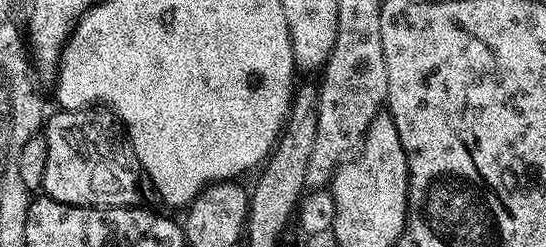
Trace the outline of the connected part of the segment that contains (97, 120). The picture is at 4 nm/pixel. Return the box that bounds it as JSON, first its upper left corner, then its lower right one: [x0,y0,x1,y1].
[42,109,141,207]

